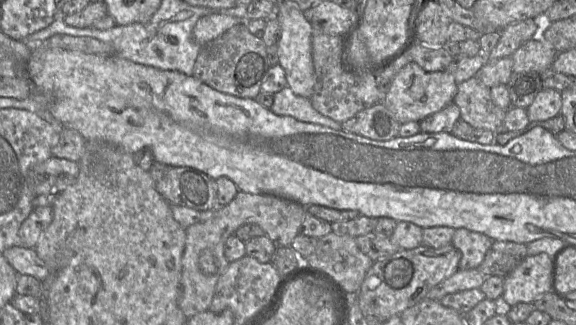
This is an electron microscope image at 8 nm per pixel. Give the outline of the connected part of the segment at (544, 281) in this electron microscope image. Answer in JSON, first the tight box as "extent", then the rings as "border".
{"extent":[502,253,554,305],"border":[[[545,253],[527,256],[504,278],[502,298],[510,305],[533,303],[548,292],[554,292],[554,265]]]}

